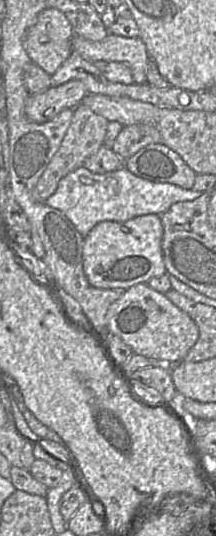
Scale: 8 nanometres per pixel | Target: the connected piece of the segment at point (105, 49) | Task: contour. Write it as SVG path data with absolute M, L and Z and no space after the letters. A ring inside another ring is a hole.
M114 34L99 42L80 36L73 39L72 50L90 62L114 61L127 64L136 84L146 84L149 54L144 42L138 38L126 38Z

